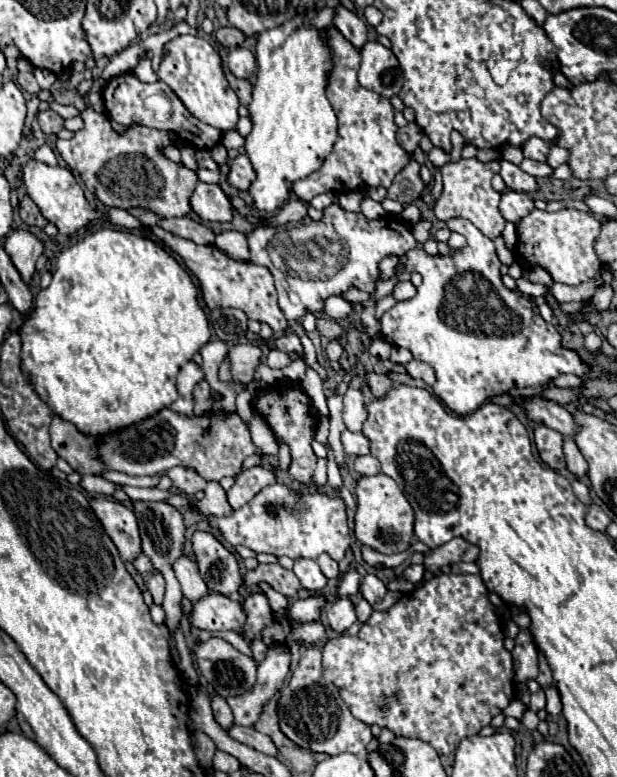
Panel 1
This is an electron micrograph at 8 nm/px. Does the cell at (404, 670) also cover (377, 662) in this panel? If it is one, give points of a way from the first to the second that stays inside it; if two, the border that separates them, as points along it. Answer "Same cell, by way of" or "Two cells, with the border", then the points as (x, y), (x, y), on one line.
Same cell, by way of (393, 665)

